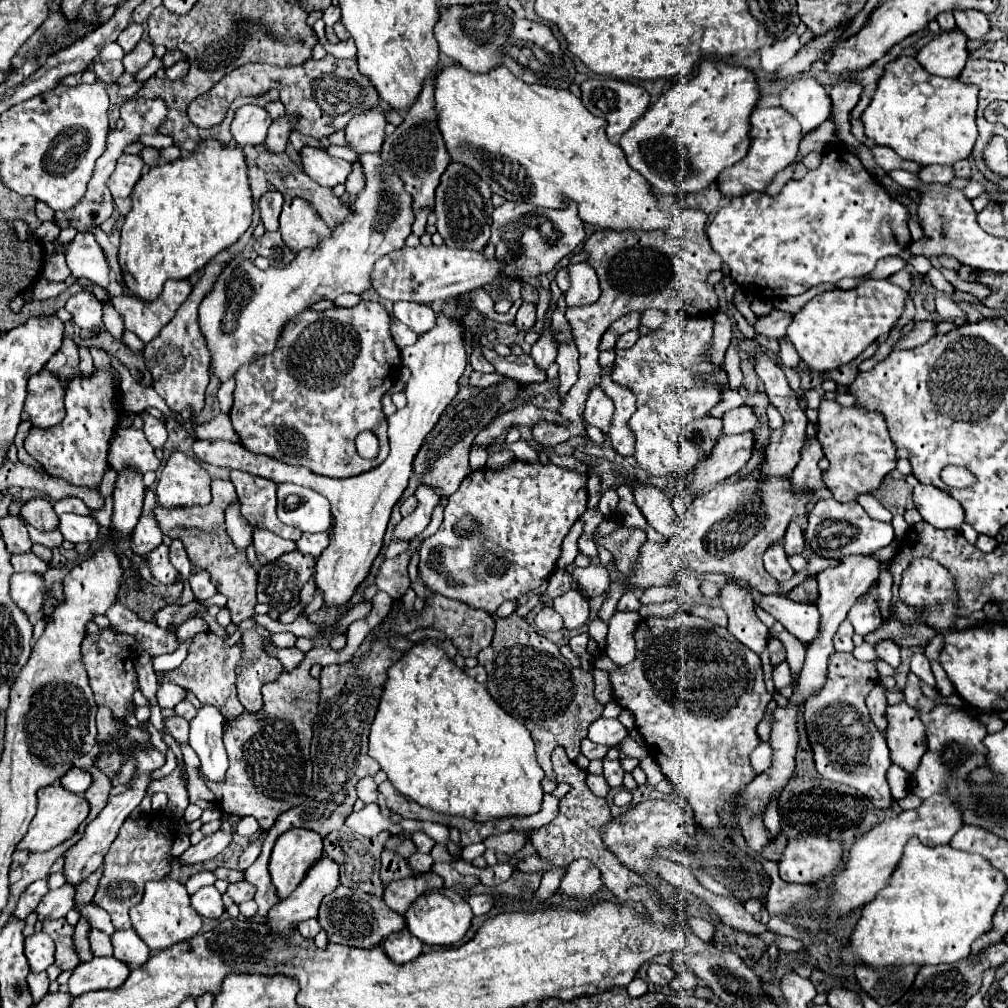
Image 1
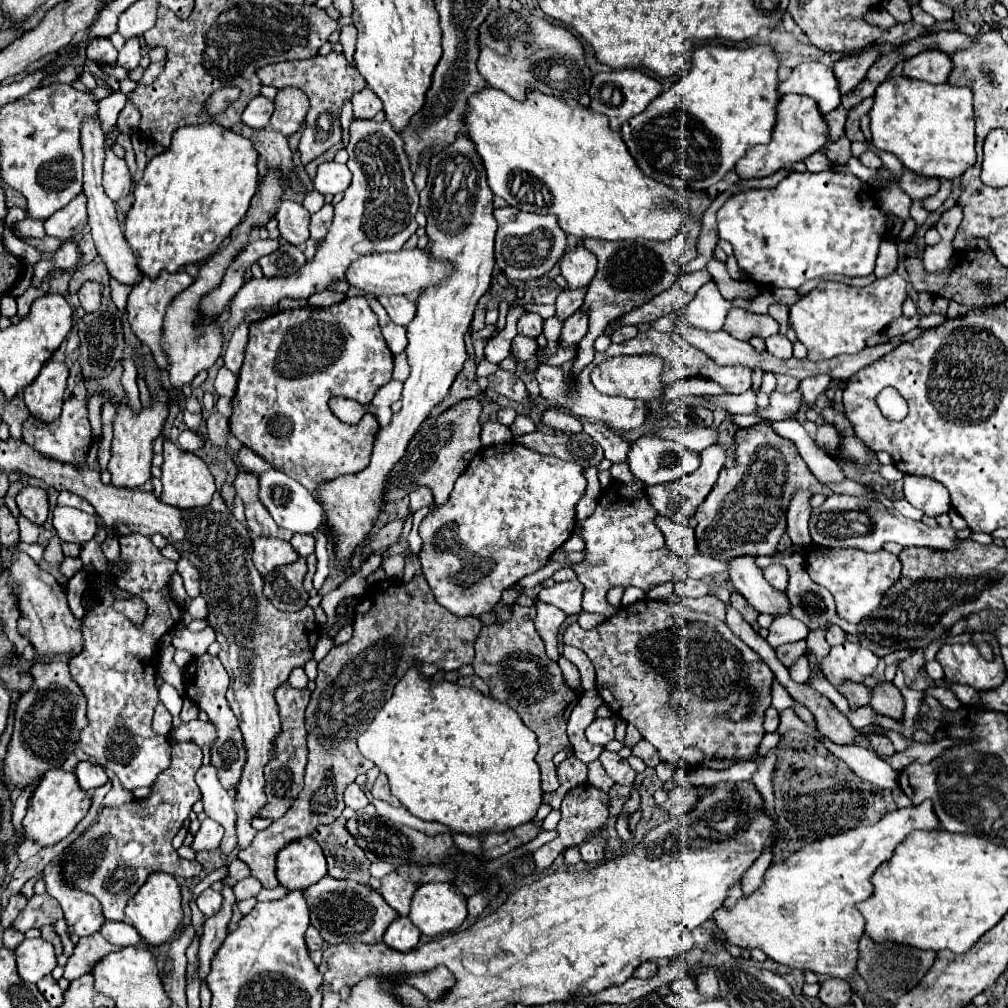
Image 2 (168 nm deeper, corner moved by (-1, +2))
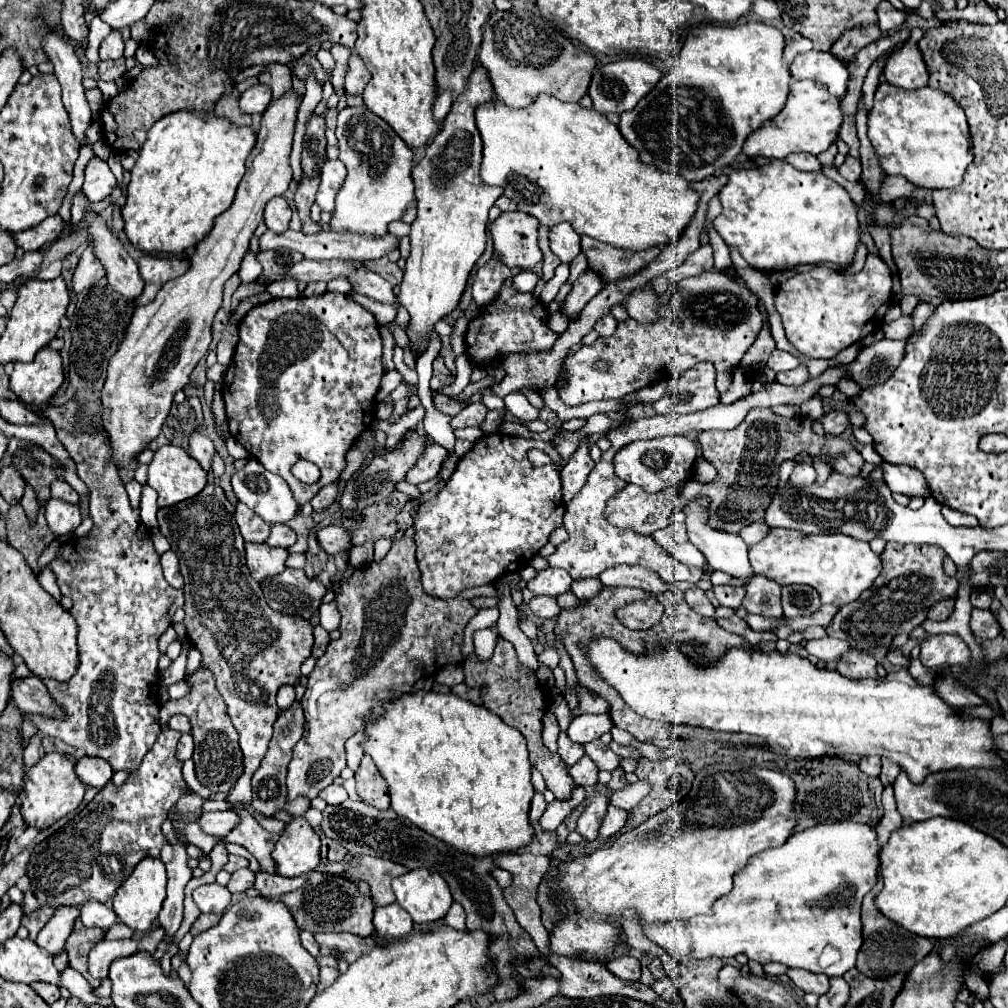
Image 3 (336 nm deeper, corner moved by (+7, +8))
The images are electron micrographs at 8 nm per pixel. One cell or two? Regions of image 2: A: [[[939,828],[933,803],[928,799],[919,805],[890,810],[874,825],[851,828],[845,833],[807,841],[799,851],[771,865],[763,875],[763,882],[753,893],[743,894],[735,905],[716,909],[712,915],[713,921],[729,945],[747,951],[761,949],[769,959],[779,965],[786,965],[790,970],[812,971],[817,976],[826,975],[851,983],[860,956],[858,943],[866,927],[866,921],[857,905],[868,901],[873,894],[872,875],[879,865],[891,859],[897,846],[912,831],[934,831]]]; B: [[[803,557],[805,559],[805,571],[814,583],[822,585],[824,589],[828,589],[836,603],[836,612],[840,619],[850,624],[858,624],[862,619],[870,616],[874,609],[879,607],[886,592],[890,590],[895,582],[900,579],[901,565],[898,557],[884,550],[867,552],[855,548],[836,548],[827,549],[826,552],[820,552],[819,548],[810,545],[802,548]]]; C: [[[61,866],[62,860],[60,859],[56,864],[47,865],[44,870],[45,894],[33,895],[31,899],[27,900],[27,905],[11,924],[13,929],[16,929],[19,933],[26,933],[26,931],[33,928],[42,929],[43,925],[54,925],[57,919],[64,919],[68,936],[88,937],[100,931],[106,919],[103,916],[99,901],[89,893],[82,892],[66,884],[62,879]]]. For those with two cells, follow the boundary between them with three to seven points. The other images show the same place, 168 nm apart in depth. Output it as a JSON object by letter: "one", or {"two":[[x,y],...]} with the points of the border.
{"A":"one","B":"one","C":{"two":[[45,892],[60,906],[64,918]]}}

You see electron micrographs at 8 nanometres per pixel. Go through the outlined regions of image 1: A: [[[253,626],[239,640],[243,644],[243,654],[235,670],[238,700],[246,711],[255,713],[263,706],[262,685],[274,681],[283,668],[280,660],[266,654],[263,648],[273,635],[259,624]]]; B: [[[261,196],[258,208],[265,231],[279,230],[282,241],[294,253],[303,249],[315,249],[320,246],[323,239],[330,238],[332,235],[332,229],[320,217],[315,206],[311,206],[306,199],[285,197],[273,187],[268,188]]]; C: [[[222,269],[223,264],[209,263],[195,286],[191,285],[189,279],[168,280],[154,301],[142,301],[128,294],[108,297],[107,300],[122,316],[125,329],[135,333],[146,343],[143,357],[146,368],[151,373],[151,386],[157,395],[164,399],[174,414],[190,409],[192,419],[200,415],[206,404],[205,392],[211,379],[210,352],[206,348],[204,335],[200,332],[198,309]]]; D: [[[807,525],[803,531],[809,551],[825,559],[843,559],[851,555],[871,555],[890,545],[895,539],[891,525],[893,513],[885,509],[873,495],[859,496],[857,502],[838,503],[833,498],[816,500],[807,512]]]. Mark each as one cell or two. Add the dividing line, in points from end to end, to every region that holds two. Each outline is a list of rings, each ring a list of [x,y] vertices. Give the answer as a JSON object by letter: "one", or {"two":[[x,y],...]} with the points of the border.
{"A":"one","B":{"two":[[285,197],[278,219],[279,229]]},"C":{"two":[[193,286],[189,295],[181,303],[167,324],[154,338],[145,342]]},"D":{"two":[[857,501],[869,516],[890,524]]}}

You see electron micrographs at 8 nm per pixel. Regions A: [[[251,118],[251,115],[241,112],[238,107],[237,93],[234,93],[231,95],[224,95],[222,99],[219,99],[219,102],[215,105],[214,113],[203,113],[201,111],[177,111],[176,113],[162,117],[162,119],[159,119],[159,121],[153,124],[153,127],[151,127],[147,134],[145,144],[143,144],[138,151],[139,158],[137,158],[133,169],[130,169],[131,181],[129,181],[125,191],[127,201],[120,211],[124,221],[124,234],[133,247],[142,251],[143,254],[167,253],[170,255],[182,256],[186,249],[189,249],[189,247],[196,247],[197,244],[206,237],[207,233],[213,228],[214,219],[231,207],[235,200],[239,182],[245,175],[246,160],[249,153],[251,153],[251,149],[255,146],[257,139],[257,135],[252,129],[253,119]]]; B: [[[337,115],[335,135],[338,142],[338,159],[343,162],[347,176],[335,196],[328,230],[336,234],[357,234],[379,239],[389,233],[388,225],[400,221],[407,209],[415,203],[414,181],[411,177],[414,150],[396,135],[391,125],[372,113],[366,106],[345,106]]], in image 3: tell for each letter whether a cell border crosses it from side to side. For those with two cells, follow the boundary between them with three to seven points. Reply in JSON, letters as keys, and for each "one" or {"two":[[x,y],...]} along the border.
{"A":{"two":[[213,113],[219,117],[225,117],[236,125],[251,127]]},"B":"one"}

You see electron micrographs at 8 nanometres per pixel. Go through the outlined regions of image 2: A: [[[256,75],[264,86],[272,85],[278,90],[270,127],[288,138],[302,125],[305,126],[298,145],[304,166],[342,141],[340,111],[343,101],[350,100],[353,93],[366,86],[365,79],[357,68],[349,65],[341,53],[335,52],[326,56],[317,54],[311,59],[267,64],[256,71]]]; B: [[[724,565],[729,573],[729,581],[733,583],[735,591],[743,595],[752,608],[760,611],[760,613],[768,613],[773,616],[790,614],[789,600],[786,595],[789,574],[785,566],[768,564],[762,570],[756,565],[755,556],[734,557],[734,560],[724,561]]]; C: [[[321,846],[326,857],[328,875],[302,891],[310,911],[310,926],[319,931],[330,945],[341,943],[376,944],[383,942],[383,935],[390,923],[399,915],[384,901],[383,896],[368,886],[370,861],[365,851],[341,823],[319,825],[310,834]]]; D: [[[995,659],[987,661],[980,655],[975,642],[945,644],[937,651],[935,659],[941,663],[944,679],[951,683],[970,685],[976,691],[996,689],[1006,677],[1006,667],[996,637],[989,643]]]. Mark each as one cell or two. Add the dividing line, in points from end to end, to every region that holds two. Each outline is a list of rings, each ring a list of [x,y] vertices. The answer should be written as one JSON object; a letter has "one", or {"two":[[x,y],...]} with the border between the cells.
{"A":{"two":[[278,90],[286,86],[294,86],[306,96],[309,106],[303,121],[304,124]]},"B":{"two":[[762,570],[763,577],[774,588],[785,592]]},"C":{"two":[[328,874],[335,878],[347,878],[366,884]]},"D":"one"}

